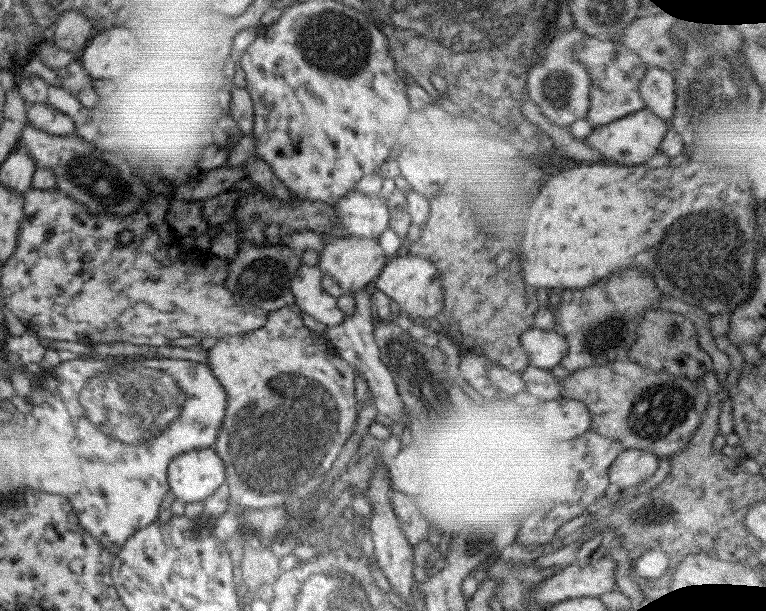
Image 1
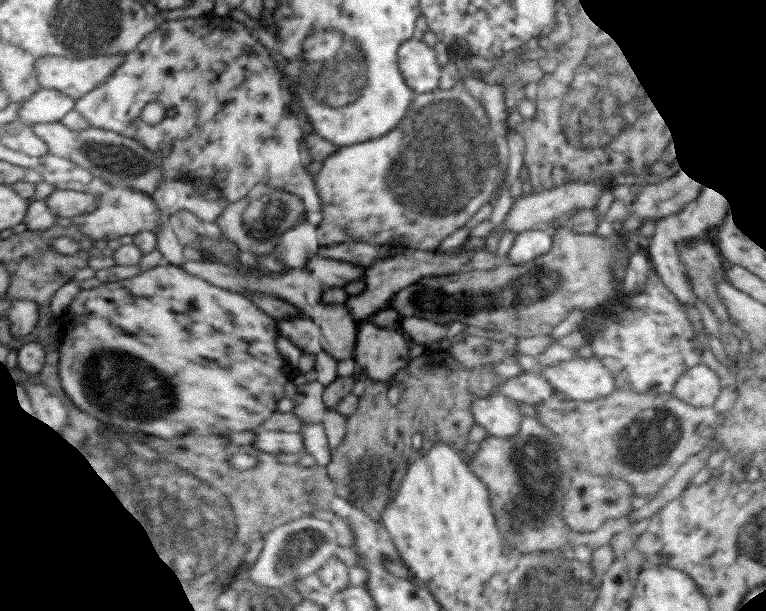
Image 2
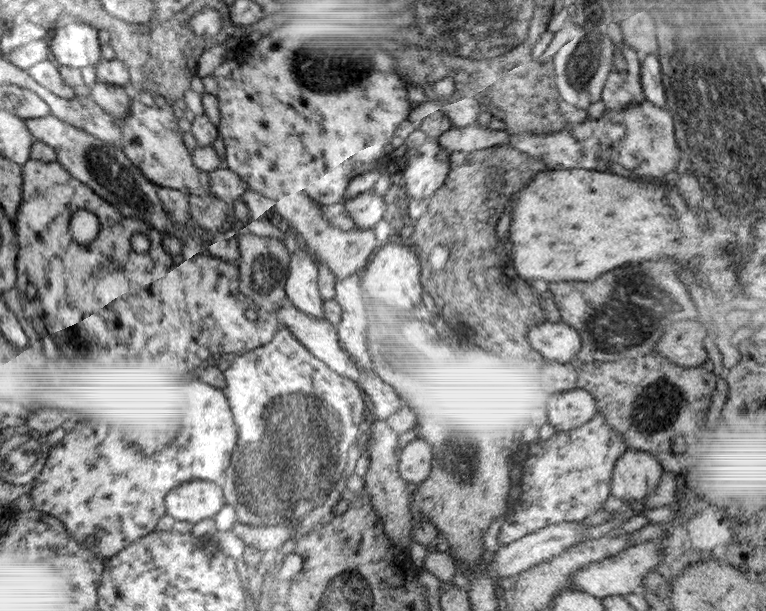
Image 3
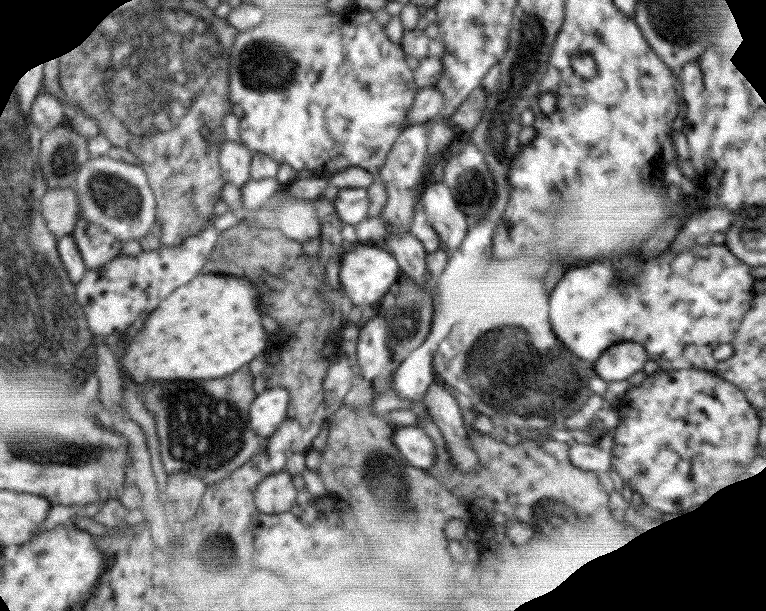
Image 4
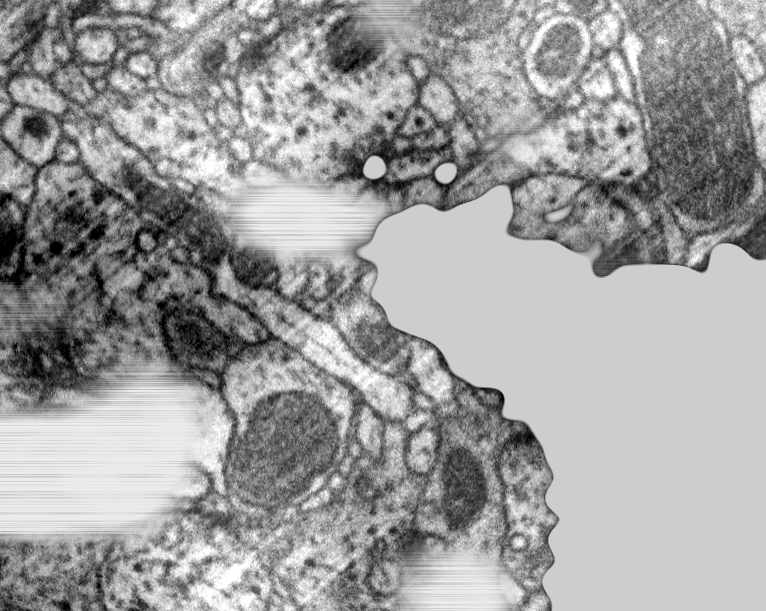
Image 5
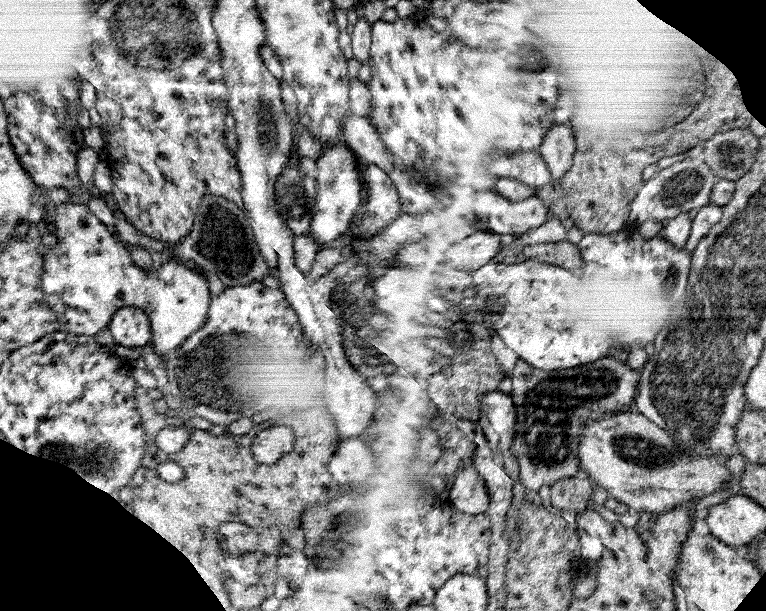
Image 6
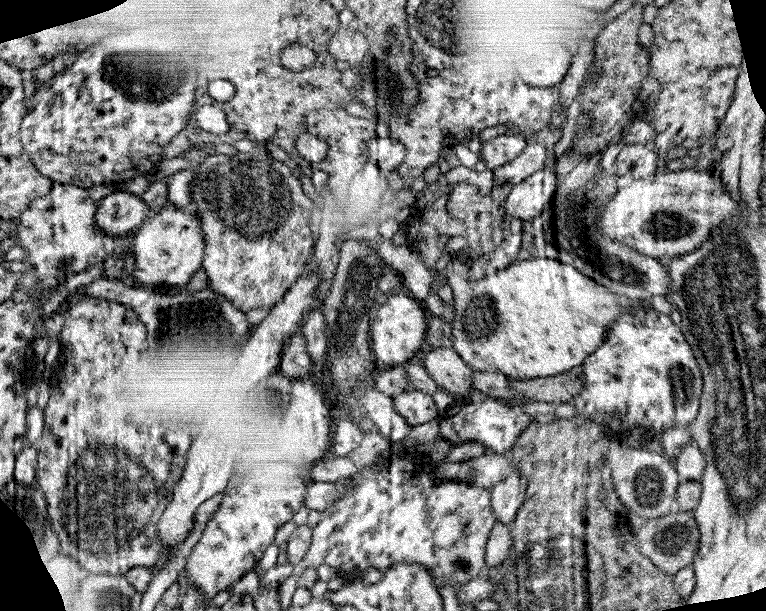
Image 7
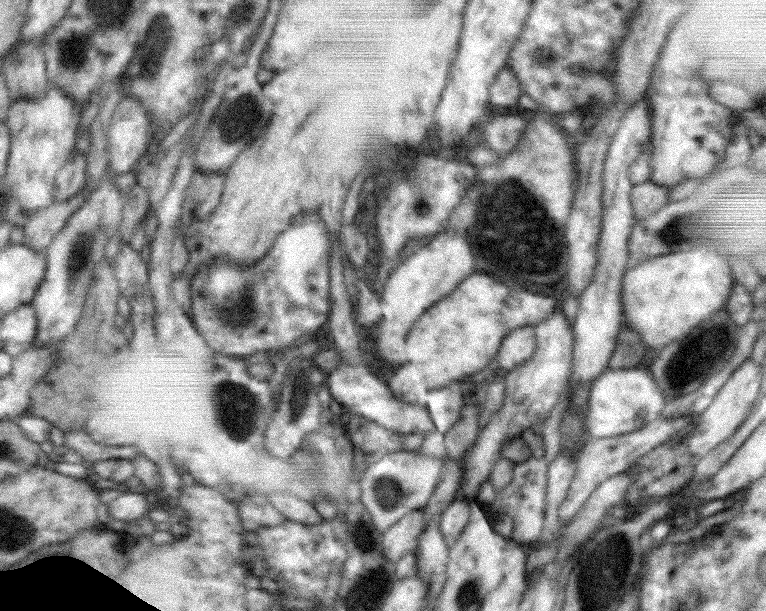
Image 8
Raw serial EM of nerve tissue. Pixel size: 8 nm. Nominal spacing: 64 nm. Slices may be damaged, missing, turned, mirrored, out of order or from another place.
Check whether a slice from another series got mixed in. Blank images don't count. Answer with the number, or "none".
8

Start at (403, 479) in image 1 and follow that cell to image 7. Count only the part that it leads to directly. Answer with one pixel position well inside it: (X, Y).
(387, 154)

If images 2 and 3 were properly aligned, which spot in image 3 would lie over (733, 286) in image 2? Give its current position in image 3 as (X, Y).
(571, 589)

